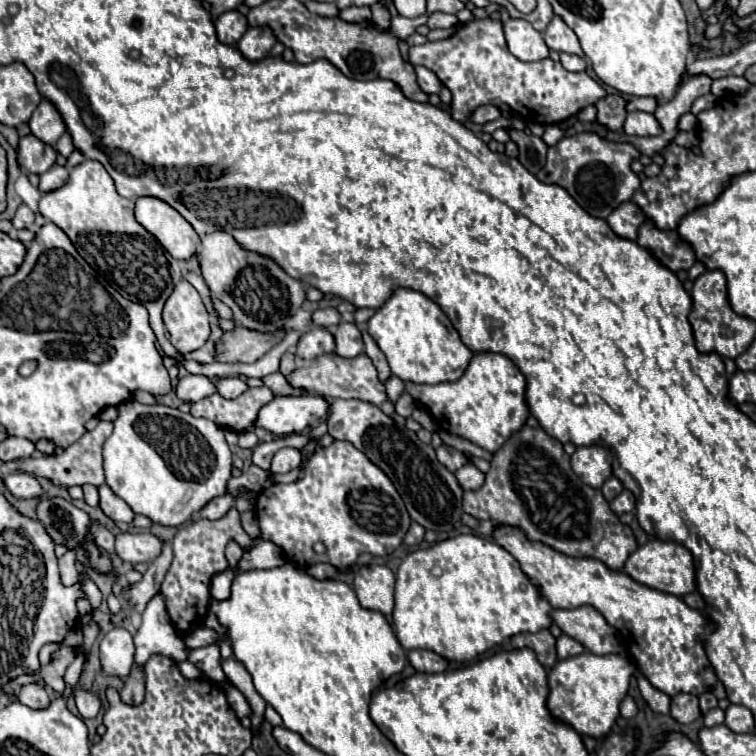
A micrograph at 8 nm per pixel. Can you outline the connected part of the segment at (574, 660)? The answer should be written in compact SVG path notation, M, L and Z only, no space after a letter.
M584 651L582 655L562 659L552 667L548 675L550 711L556 719L568 723L578 733L602 737L610 731L616 717L620 715L618 707L628 691L632 673L634 665L620 655L594 655Z

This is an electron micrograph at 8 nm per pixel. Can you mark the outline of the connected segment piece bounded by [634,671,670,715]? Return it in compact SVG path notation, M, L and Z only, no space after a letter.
M636 671L634 675L636 675L636 681L638 681L638 689L640 689L642 697L646 699L646 703L650 705L650 709L656 711L656 713L668 715L670 713L670 697L664 691L650 685L650 681L640 671Z

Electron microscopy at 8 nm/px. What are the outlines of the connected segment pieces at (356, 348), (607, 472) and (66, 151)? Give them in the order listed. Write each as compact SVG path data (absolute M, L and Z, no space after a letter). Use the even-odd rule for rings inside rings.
M354 323L338 325L338 331L334 337L336 337L336 355L346 357L346 359L354 359L364 353L364 343L362 343L360 331Z
M578 447L572 455L572 471L590 487L600 487L612 477L610 453L604 447Z
M68 131L58 139L58 143L56 143L56 151L58 151L60 155L64 155L64 157L68 157L68 155L74 151L74 143L72 143L72 137L70 137Z

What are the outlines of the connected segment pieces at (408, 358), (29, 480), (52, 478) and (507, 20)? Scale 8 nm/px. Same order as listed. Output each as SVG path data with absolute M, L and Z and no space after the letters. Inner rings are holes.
M396 289L394 295L376 311L376 315L368 319L368 333L386 355L392 373L404 383L454 383L464 375L474 357L474 353L462 343L446 313L442 313L442 309L424 293L412 289Z
M18 473L18 475L6 475L4 477L6 489L16 497L16 499L36 499L42 495L42 487L36 481L36 477L28 473Z
M100 421L98 427L94 431L88 431L84 433L74 445L66 447L64 453L54 453L54 455L44 455L44 457L30 457L30 459L20 459L20 461L12 461L12 463L6 463L4 467L8 469L22 469L22 471L28 471L36 477L44 477L48 479L50 483L58 485L58 487L64 487L64 489L70 489L74 485L94 485L94 487L102 487L106 483L104 479L104 469L102 469L102 445L106 441L106 437L112 433L112 423L110 421Z
M490 3L485 11L499 13L500 20L504 23L504 35L512 55L520 61L542 61L548 57L550 49L546 47L542 35L524 19L512 19L508 12L495 3Z

